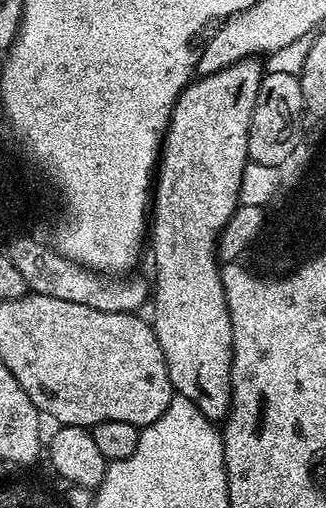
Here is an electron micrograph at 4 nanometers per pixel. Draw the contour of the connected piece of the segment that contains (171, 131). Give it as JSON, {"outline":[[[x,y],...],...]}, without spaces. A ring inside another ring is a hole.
{"outline":[[[246,57],[219,73],[208,73],[198,79],[192,80],[175,101],[157,166],[153,220],[149,225],[149,253],[151,249],[155,256],[153,328],[169,367],[172,390],[189,399],[189,403],[195,403],[201,415],[219,423],[231,410],[231,362],[237,357],[235,332],[223,286],[219,238],[241,204],[243,172],[249,164],[247,144],[251,117],[261,101],[259,88],[265,83],[265,65],[255,57]]]}

